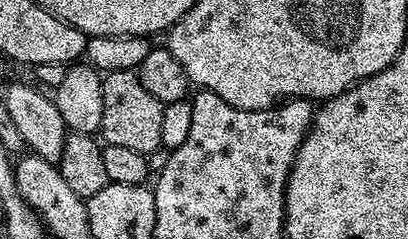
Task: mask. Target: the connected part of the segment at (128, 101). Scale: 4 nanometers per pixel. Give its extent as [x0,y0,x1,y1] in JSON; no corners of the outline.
[100,71,164,154]

